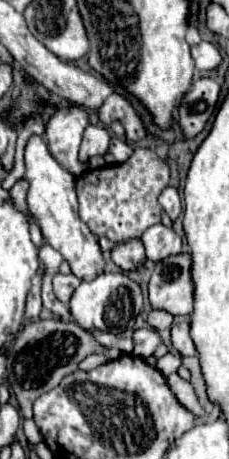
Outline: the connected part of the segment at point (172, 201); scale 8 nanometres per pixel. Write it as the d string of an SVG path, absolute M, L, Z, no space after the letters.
M166 186L158 200L160 200L160 206L164 208L164 212L170 216L170 220L176 220L176 218L172 218L172 210L174 212L180 210L180 196L172 194L172 186Z

